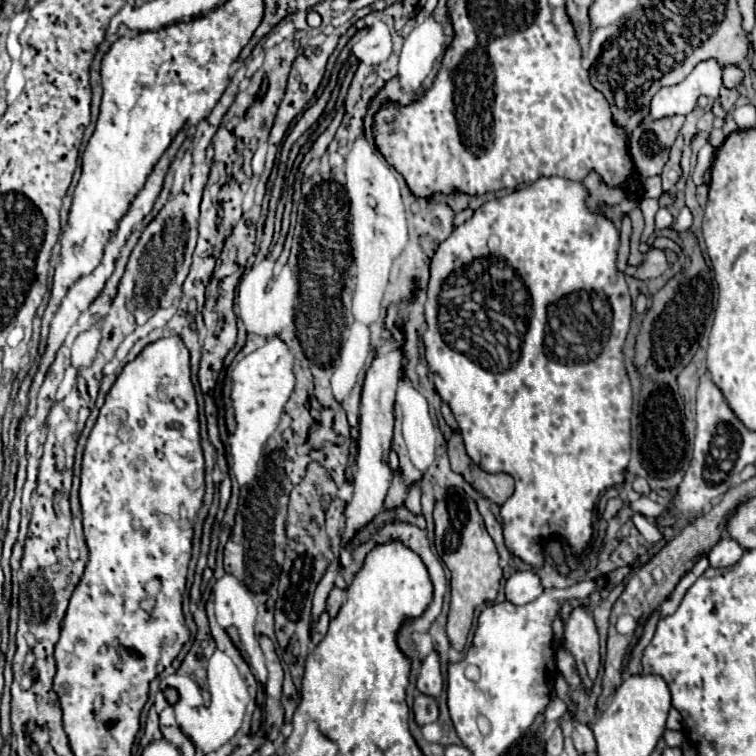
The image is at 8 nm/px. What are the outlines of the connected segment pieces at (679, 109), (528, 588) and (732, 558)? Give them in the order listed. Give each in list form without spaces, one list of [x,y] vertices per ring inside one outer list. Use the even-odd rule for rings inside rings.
[[[713,59],[703,61],[679,85],[663,87],[651,99],[649,119],[661,119],[669,115],[689,115],[695,109],[697,99],[701,95],[713,99],[719,95],[721,85],[723,85],[721,67]]]
[[[517,571],[505,583],[507,601],[511,601],[513,605],[527,605],[529,601],[535,601],[541,593],[541,581],[531,571]]]
[[[723,537],[709,551],[709,563],[711,563],[711,567],[731,567],[741,559],[743,553],[745,553],[745,549],[737,541],[733,541],[731,537]]]

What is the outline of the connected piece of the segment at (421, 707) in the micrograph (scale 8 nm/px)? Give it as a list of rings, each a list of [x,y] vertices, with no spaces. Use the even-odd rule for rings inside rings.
[[[417,695],[415,703],[413,703],[413,713],[415,713],[415,721],[417,725],[427,725],[427,723],[435,723],[439,717],[439,705],[435,697],[429,695]]]

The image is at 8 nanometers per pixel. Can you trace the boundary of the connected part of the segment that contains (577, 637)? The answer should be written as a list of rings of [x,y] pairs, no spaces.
[[[575,609],[565,625],[565,647],[575,657],[581,683],[589,691],[599,671],[599,635],[587,609]]]

